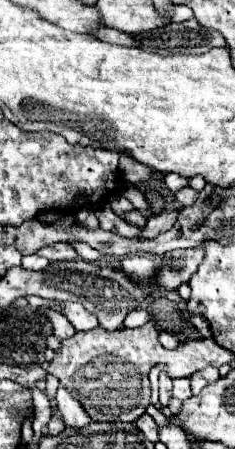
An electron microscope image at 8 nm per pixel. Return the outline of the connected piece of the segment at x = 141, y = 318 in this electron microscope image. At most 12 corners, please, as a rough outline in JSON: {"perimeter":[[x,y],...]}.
{"perimeter":[[132,310],[124,320],[124,326],[136,328],[150,320],[148,312]]}

